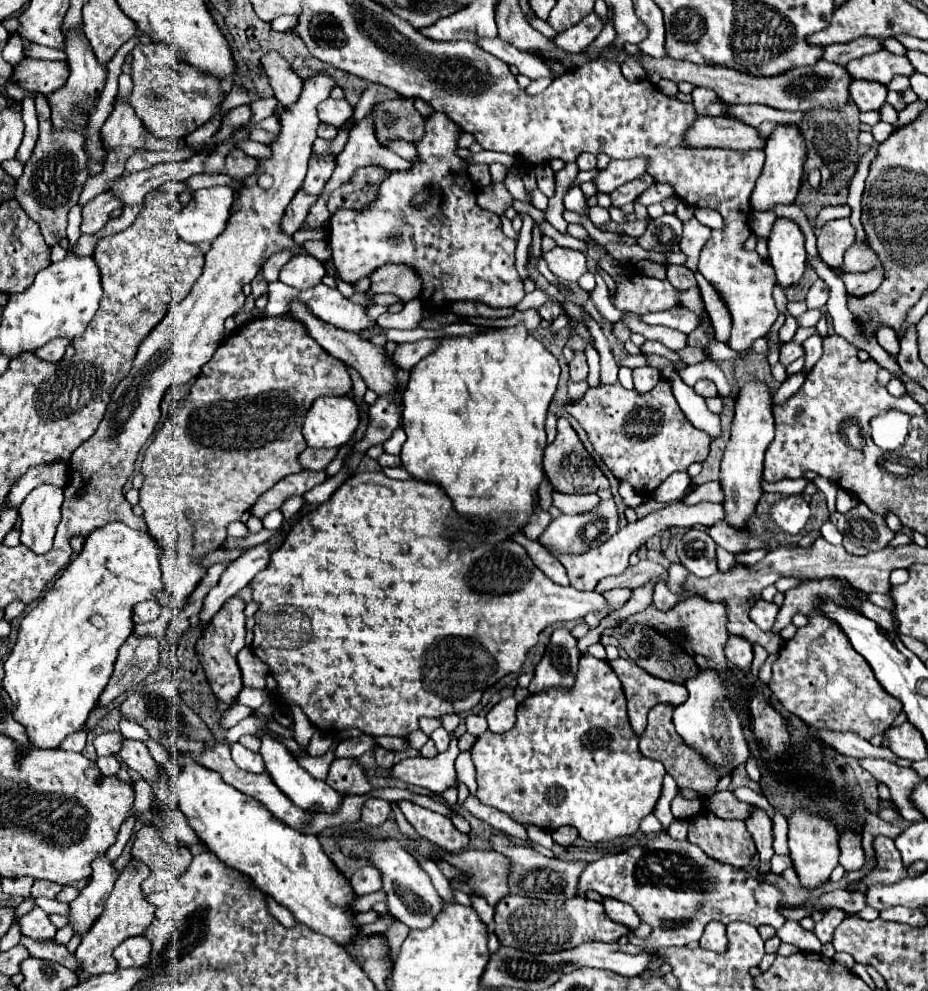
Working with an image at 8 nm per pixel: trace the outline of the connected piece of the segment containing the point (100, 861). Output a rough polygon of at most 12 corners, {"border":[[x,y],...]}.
{"border":[[100,855],[92,879],[70,903],[70,925],[82,937],[104,911],[118,879]]}

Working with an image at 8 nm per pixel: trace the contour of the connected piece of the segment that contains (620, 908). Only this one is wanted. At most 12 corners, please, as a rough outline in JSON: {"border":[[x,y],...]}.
{"border":[[604,899],[612,921],[636,931],[638,913],[622,901]]}

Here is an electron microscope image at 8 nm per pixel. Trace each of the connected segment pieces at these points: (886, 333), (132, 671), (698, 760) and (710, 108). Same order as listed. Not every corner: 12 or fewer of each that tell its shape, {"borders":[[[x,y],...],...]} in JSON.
{"borders":[[[888,325],[878,329],[878,343],[896,357],[900,343]],[[130,633],[98,705],[138,687],[160,663],[154,637]],[[670,705],[650,709],[640,753],[678,787],[716,787],[718,773],[682,745]],[[712,89],[692,91],[698,115],[722,115],[730,107]]]}

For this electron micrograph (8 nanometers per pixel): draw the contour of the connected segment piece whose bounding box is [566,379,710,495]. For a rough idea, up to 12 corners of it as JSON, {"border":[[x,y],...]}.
{"border":[[670,385],[588,389],[566,411],[618,481],[652,495],[710,439]]}

